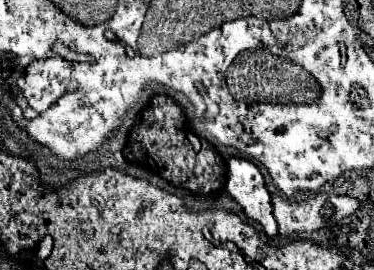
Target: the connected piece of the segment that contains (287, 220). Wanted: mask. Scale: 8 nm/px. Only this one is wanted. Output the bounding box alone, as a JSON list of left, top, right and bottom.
[272,194,358,236]

